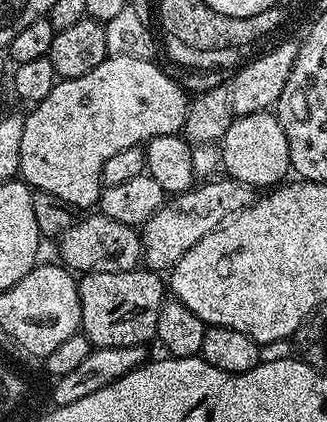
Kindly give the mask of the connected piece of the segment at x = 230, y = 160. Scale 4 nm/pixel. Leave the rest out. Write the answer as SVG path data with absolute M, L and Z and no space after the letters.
M276 112L252 113L242 117L234 116L233 122L221 136L219 142L219 161L232 180L252 185L254 190L265 191L286 180L285 172L290 172L287 135L279 127Z

